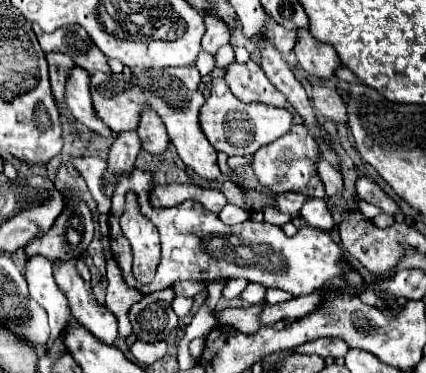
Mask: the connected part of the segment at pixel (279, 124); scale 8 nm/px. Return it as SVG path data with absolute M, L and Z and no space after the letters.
M214 78L210 84L210 96L206 98L204 106L200 108L200 126L208 138L208 142L218 150L226 152L228 156L246 156L254 154L258 148L274 142L286 130L290 130L292 114L284 108L274 108L266 104L248 104L240 102L224 82L224 78Z

